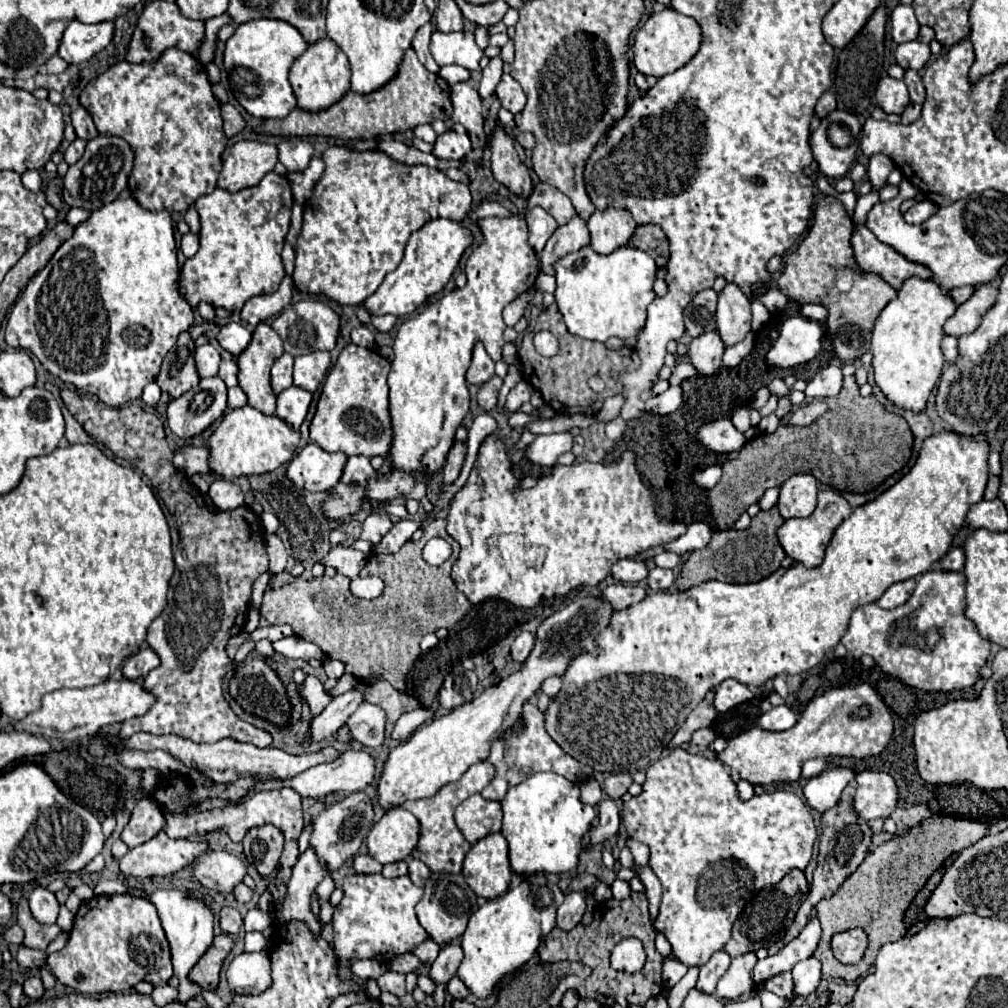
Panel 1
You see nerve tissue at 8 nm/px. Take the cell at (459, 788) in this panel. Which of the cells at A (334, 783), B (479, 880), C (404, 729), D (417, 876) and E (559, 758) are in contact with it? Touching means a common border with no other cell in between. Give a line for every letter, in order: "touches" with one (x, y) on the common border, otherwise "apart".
A: apart
B: touches (464, 858)
C: apart
D: touches (422, 861)
E: touches (493, 774)

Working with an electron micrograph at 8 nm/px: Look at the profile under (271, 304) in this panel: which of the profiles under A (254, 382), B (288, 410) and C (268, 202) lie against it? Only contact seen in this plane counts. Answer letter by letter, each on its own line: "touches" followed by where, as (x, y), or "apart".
A: touches (261, 322)
B: apart
C: touches (262, 294)

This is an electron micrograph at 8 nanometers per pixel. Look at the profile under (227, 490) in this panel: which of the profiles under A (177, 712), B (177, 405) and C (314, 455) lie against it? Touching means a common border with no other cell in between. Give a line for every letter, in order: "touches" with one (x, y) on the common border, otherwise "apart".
A: touches (233, 508)
B: apart
C: apart

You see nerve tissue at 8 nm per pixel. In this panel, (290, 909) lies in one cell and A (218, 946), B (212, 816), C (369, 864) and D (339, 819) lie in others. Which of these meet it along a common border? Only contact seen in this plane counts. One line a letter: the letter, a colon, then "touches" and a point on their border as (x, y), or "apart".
A: apart
B: touches (287, 882)
C: apart
D: touches (318, 860)

